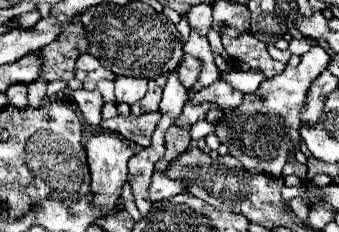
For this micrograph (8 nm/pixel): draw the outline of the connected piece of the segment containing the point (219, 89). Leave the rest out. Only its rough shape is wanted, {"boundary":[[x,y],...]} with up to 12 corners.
{"boundary":[[221,78],[191,94],[195,104],[237,108],[243,92]]}

